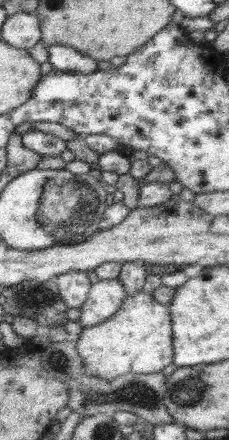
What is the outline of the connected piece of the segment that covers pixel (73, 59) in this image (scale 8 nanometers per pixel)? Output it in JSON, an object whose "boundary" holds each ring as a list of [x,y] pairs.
{"boundary":[[[45,44],[49,51],[49,61],[57,70],[94,74],[100,70],[98,61],[76,48],[62,44]]]}

